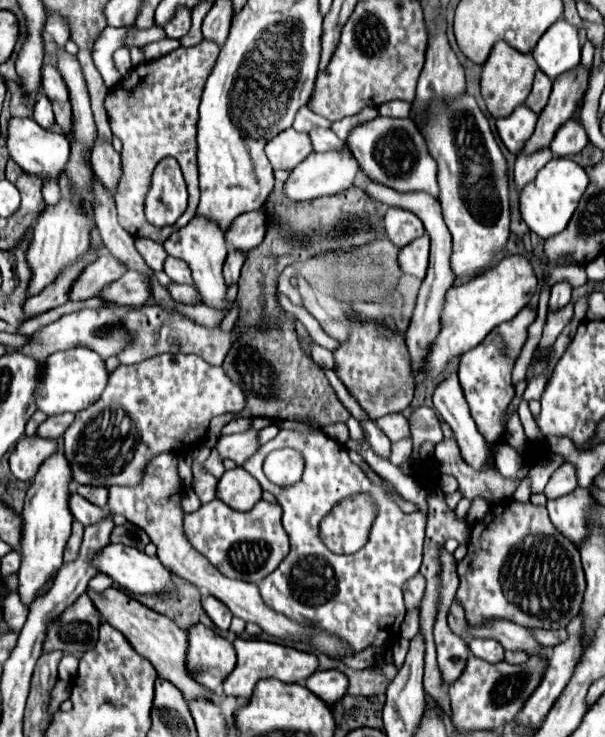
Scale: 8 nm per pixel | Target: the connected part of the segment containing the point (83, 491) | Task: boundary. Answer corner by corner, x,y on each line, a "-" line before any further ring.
80,485
80,487
78,487
78,493
80,493
84,499
88,499
90,503
98,505
98,507
106,507
106,503
108,503
108,489
104,489
104,487

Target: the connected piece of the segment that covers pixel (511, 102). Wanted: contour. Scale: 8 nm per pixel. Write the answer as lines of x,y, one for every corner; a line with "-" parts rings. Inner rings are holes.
498,41
492,47
492,53
490,53
490,57
488,57
488,61
484,63
484,69
482,69
480,87
482,87
482,97
486,101
486,107
488,107
488,111
494,119
508,117
514,111
514,107
524,103
524,99
528,97
528,91
532,89
536,69
538,69
538,65
536,65
536,61
530,53
528,55
520,53
504,41

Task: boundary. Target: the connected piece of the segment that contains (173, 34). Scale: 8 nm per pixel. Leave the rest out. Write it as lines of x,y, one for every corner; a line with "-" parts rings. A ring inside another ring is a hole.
180,9
176,17
168,25
164,25
164,31
170,39
182,39
190,31
190,25
192,25
190,9

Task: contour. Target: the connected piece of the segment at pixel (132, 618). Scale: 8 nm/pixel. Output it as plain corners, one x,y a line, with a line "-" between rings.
110,587
104,593
88,591
88,595
92,597
92,603
100,611
102,619
124,633
124,637
130,641
130,645
136,649
136,653
146,657
154,665
160,679
168,679
170,683
174,683
174,687
180,689
180,693
184,695
184,699
188,703
192,703
192,699
200,699
200,697
208,699
208,689
200,687
200,683
196,683
196,679
192,679
192,675
188,675
188,665
184,663
184,659
188,655
188,633
186,631
176,627
168,617
144,607
142,603
138,603
136,599
132,599
130,595
126,595
120,589

